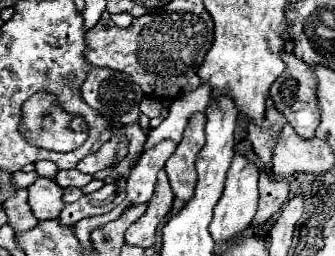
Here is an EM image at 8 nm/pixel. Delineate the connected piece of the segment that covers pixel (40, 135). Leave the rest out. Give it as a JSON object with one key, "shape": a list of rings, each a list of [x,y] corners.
{"shape":[[[39,91],[37,95],[33,95],[33,99],[25,101],[21,131],[29,139],[29,143],[43,147],[43,149],[51,149],[51,151],[61,151],[61,153],[79,149],[89,137],[84,119],[66,113],[61,107],[57,95],[49,93],[49,91]]]}

